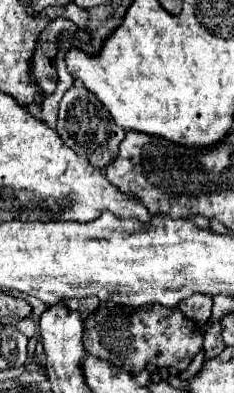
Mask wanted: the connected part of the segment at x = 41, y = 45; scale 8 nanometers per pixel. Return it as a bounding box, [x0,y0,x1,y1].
[31,17,87,93]

